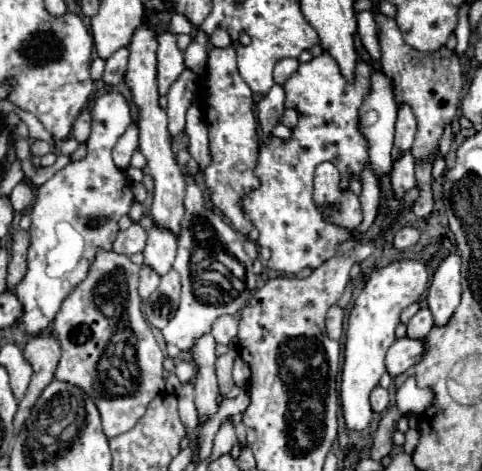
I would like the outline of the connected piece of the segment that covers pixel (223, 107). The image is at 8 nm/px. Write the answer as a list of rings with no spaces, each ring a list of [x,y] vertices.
[[[229,46],[225,50],[211,48],[207,58],[207,74],[205,74],[205,92],[203,92],[203,114],[209,128],[211,140],[211,166],[203,170],[205,184],[211,192],[213,204],[233,222],[235,230],[241,234],[249,234],[253,224],[243,216],[239,208],[239,200],[243,194],[259,186],[259,178],[253,174],[259,140],[257,140],[257,120],[253,114],[253,92],[243,82],[235,62],[235,48]]]

